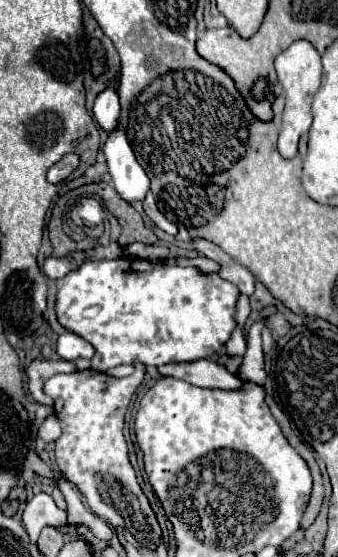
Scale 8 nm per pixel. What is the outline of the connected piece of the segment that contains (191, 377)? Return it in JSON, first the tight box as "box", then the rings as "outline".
{"box":[158,359,242,389],"outline":[[[198,359],[198,361],[188,361],[188,363],[166,363],[158,367],[158,371],[160,375],[170,375],[198,387],[240,389],[242,385],[242,381],[232,373],[228,373],[228,381],[226,381],[226,369],[222,365],[216,367],[216,363],[210,359]]]}

